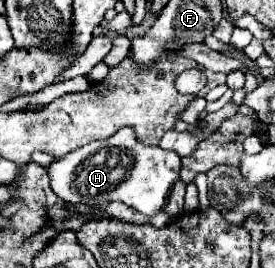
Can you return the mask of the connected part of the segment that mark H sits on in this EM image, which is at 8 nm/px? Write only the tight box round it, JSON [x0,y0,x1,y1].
[47,127,181,217]

